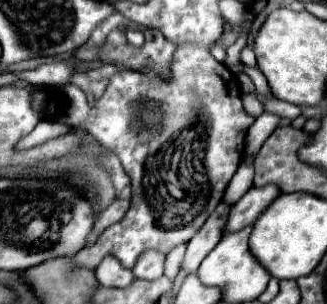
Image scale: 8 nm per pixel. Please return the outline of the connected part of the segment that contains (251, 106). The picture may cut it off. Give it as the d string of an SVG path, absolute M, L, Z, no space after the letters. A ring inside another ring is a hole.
M243 95L243 105L245 105L245 111L253 117L259 117L265 111L263 103L255 95Z

